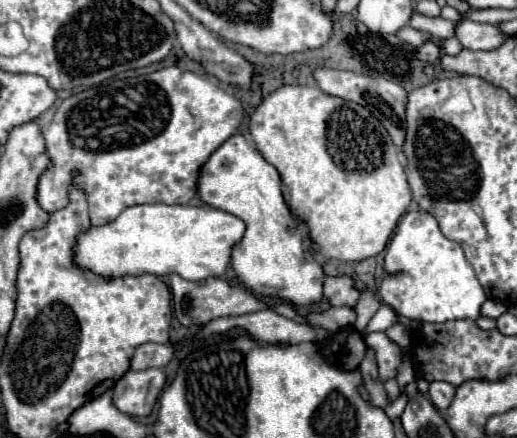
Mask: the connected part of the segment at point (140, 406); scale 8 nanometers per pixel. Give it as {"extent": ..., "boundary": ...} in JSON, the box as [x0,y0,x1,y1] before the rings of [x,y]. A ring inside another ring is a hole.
{"extent":[113,369,167,415],"boundary":[[[161,369],[127,371],[115,385],[113,405],[127,415],[149,415],[165,381],[167,377]]]}

